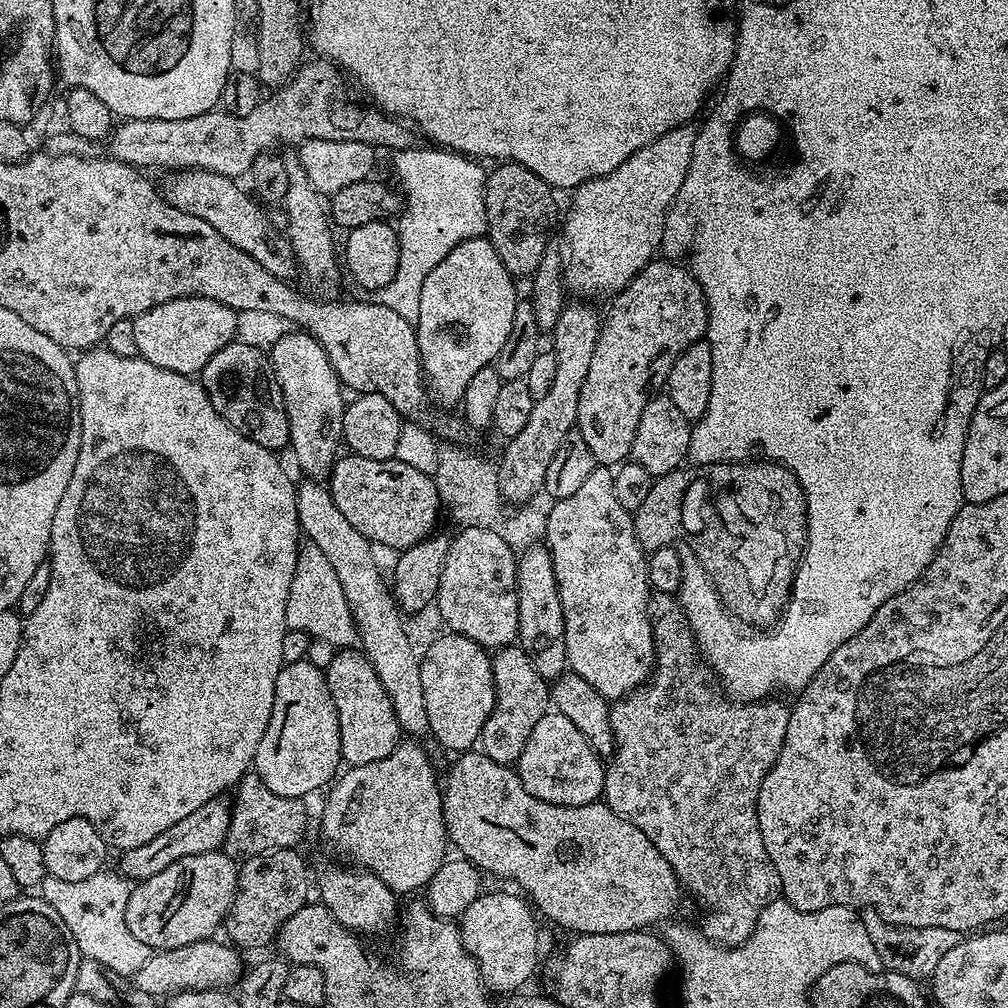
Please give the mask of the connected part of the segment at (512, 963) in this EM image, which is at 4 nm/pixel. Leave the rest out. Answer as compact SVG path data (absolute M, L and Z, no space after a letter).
M485 891L458 918L460 937L466 950L476 959L480 968L480 978L489 989L497 988L500 992L515 993L536 972L536 959L540 956L540 932L536 929L537 913L533 905L523 895L512 892Z

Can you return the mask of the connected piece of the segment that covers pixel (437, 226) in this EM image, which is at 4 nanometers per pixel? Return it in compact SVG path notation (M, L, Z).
M416 147L397 149L393 153L392 162L402 181L400 188L404 201L396 222L398 271L376 293L377 303L388 306L413 324L418 319L422 284L427 274L446 258L454 246L487 231L484 188L487 171L479 165L481 163L449 149Z

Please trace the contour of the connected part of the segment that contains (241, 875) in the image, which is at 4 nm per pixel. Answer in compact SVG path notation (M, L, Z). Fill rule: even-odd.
M283 848L252 856L239 865L236 893L222 925L227 939L237 949L264 948L271 945L281 926L309 903L308 868L296 848Z

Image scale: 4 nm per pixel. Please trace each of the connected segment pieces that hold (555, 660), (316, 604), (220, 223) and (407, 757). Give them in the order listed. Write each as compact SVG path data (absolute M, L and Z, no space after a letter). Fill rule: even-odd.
M539 542L519 553L516 561L516 577L518 578L518 647L524 651L526 658L534 662L534 670L542 674L542 678L549 682L563 676L568 668L566 654L566 634L564 633L564 615L562 602L558 594L558 582L554 578L554 564L548 553L548 545Z
M311 542L305 543L296 556L294 578L286 598L286 625L291 631L308 633L312 640L330 642L337 650L355 645L358 640L342 582L338 582L334 566L326 562L326 554L322 554L322 550Z
M201 168L176 170L171 176L168 189L162 192L169 204L186 214L194 214L194 218L202 218L202 222L210 222L226 242L238 246L240 252L250 254L250 258L254 258L254 262L258 262L258 266L265 268L271 276L291 281L292 275L297 275L296 255L287 235L268 224L268 216L263 212L265 209L247 191L244 193L233 177L203 172Z
M401 742L386 758L366 762L366 766L351 766L341 771L327 789L328 801L320 816L320 832L336 852L341 852L349 865L372 872L397 894L427 889L434 874L446 859L444 847L449 847L448 831L444 825L442 790L436 786L436 768L432 760L419 748L419 743Z

